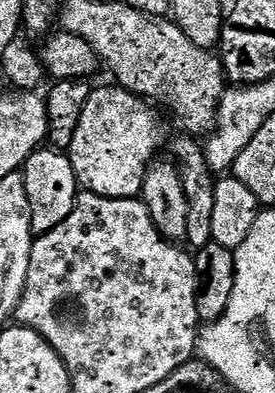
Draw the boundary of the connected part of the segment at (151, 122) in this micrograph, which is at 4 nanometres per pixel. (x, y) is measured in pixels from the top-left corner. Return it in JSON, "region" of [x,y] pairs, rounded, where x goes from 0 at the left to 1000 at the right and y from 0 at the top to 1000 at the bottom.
{"region":[[[396,214],[375,226],[331,224],[247,397],[287,473],[309,489],[367,501],[498,504],[516,486],[535,425],[578,397],[589,308],[542,254],[425,214]]]}

